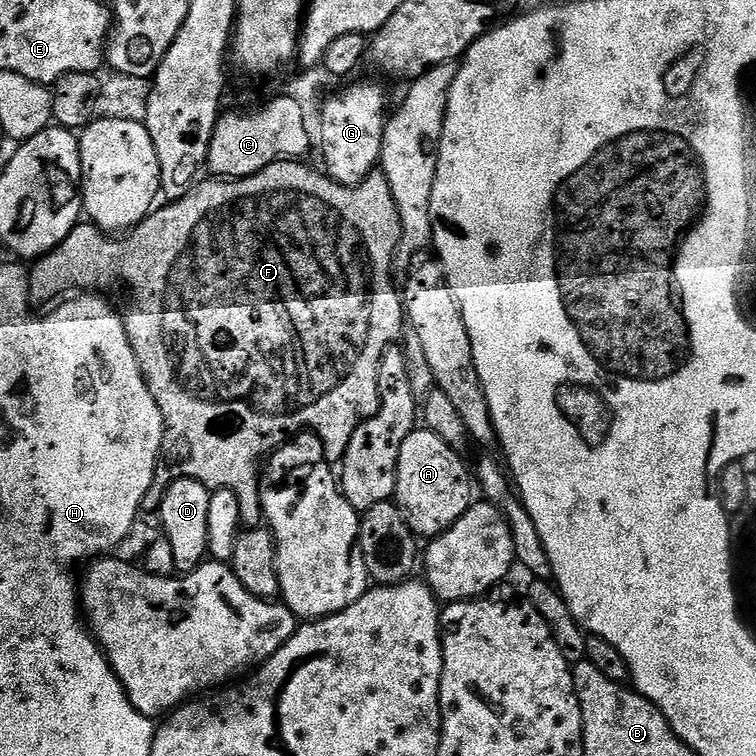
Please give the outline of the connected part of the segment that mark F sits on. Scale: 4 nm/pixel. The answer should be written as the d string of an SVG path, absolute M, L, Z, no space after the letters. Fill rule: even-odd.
M286 159L275 160L273 164L252 176L229 180L201 179L180 200L165 203L165 208L157 207L151 214L145 216L125 235L128 236L125 240L110 238L109 233L97 228L91 222L80 222L70 230L70 234L66 234L64 241L55 250L41 256L31 265L28 272L29 290L36 298L41 296L42 299L48 300L59 292L70 291L71 288L104 290L100 288L106 287L111 280L121 280L122 283L128 284L129 290L132 291L132 305L122 312L124 329L132 348L136 351L136 360L140 364L140 372L144 375L150 394L158 402L160 413L164 415L165 426L163 464L157 467L152 486L144 493L142 508L145 513L155 513L159 509L164 491L174 478L187 478L202 482L209 490L229 488L240 503L240 519L243 527L255 528L262 512L260 459L263 461L285 441L292 438L292 435L295 437L307 430L315 434L323 444L329 461L343 461L354 430L380 409L378 394L380 359L388 347L399 341L396 339L399 338L400 331L406 328L406 309L402 303L402 296L397 285L396 288L392 285L394 257L396 247L400 244L400 215L398 208L394 206L394 198L383 174L373 174L360 184L349 186L339 184L331 176L320 172L311 172L304 162Z

